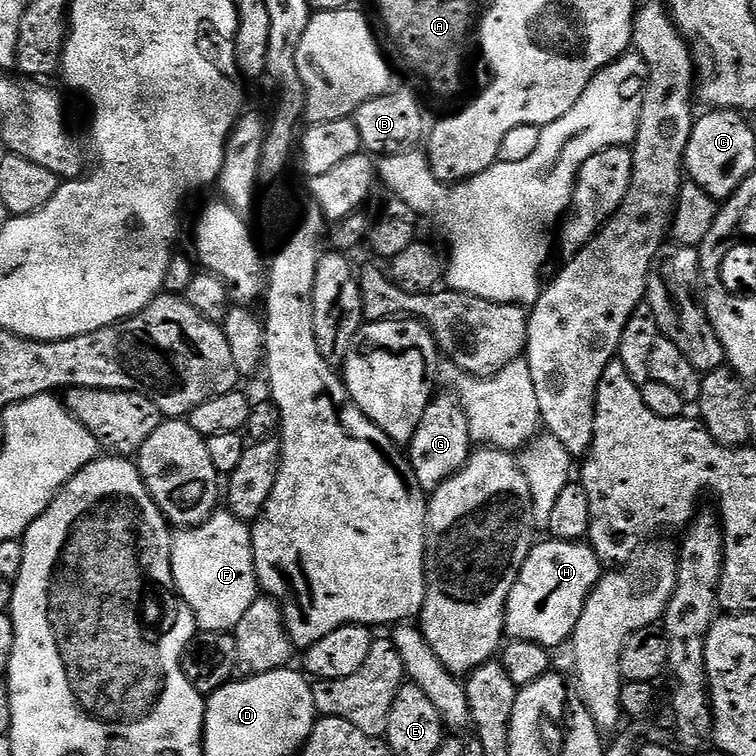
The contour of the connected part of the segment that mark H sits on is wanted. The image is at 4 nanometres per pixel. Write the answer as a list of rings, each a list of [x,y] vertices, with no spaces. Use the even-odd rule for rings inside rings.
[[[547,538],[541,544],[533,543],[524,559],[522,570],[510,590],[510,598],[504,611],[504,630],[513,641],[539,644],[547,650],[554,650],[559,644],[567,645],[572,631],[578,626],[578,618],[588,601],[588,595],[596,588],[602,575],[600,559],[591,546],[584,542]]]

